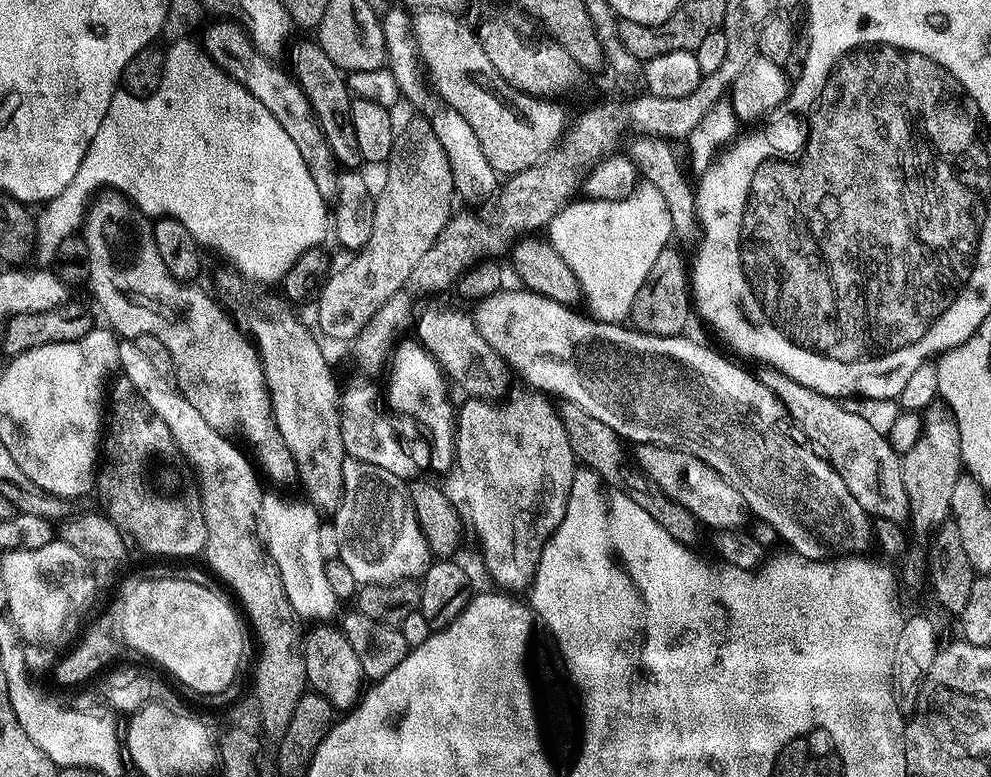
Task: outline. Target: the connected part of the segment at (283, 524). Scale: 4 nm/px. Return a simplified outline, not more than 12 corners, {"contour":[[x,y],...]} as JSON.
{"contour":[[265,491],[260,523],[297,617],[328,620],[321,513]]}

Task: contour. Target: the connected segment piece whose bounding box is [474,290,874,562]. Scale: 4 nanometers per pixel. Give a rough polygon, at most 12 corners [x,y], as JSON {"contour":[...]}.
{"contour":[[527,290],[475,305],[533,389],[718,473],[797,556],[873,547],[759,377]]}

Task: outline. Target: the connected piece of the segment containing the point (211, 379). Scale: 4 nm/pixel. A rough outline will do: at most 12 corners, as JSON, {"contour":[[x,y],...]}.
{"contour":[[123,194],[87,211],[88,280],[124,338],[158,338],[210,426],[274,480],[296,457],[255,343],[170,274]]}

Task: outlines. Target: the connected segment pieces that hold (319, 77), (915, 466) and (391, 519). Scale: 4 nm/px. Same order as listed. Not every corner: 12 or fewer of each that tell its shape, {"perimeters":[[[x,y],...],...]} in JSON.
{"perimeters":[[[315,39],[292,48],[291,75],[337,165],[362,161],[345,73]],[[927,409],[920,440],[903,453],[911,531],[949,523],[962,475],[956,419]],[[351,458],[334,513],[357,585],[423,577],[408,484]]]}

